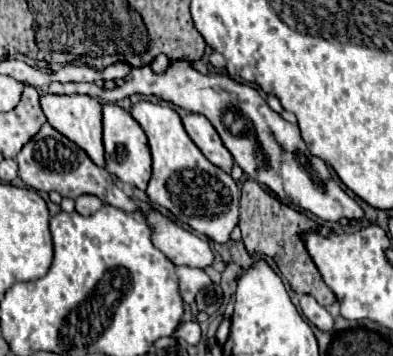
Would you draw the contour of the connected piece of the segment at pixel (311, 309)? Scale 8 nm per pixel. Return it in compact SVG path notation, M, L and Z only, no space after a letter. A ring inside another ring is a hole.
M302 295L300 297L300 309L302 309L304 317L312 325L316 325L320 331L332 331L334 329L334 317L320 303L316 303L314 297Z

